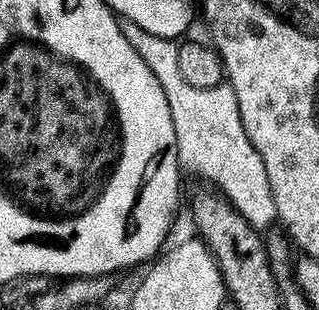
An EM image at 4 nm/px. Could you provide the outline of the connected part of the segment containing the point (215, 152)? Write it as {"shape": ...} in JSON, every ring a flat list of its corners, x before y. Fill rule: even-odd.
{"shape":[[120,18,119,27,122,34,146,60,146,68,154,72,158,84,162,84,162,92,166,92,166,104,170,104,170,116,174,120,174,136,176,137,176,157,179,158,181,167,192,174,197,174,200,178,205,178,208,182,213,182,215,189,223,194,232,207,254,227,261,232,267,231,277,221,276,205,270,192,270,180,266,180,266,164,262,164,262,156,254,152,254,144,246,136,246,128,242,124,242,116,238,108,238,100,234,96,232,87,221,84,214,88,193,88,186,84,182,72,178,69,178,45,171,38,155,38,150,32,146,32,133,21]]}

